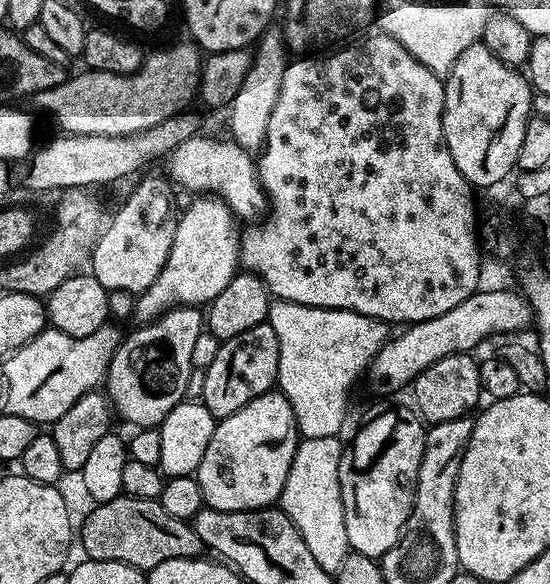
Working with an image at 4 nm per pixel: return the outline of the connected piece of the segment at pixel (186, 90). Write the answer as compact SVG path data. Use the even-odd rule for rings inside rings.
M197 44L170 45L167 49L158 49L154 54L147 56L141 67L135 73L96 73L82 71L79 77L70 75L66 82L48 90L42 90L32 97L32 101L39 105L56 124L61 132L76 137L90 135L132 135L156 123L164 123L172 115L183 112L190 100L195 100L200 89L200 74L203 58L198 57L200 49Z

